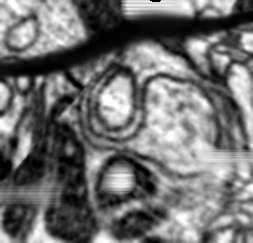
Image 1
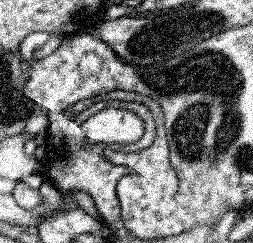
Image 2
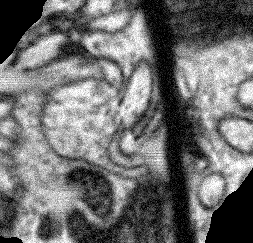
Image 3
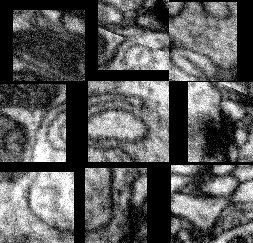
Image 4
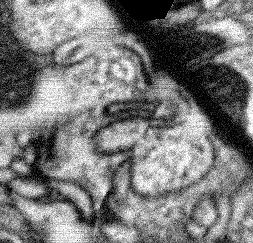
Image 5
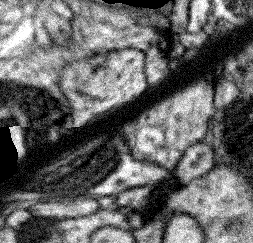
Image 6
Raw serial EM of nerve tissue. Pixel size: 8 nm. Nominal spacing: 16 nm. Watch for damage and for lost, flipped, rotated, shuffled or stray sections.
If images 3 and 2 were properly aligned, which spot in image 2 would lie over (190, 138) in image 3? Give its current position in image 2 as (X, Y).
(93, 14)

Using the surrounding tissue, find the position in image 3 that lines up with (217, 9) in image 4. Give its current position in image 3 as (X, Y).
(247, 92)

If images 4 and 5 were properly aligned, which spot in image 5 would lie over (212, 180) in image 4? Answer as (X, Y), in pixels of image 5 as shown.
(32, 182)

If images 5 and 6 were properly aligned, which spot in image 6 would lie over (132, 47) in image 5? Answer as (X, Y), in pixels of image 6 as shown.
(142, 167)

